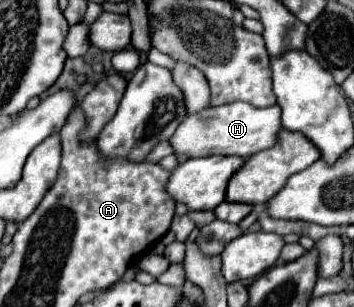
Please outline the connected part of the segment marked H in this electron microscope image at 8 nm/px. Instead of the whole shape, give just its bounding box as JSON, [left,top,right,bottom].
[169,101,281,159]

